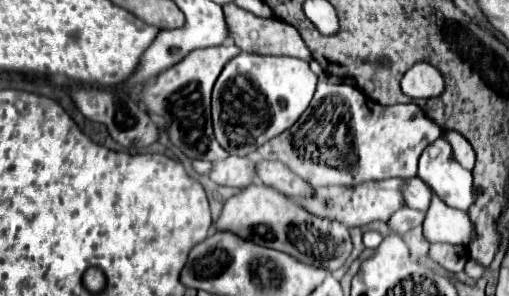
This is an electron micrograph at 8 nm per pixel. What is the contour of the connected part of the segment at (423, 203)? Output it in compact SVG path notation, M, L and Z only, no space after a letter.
M414 177L414 179L408 179L404 185L404 199L406 199L408 207L426 213L430 207L430 201L432 201L432 191L426 183L422 183L418 177Z

